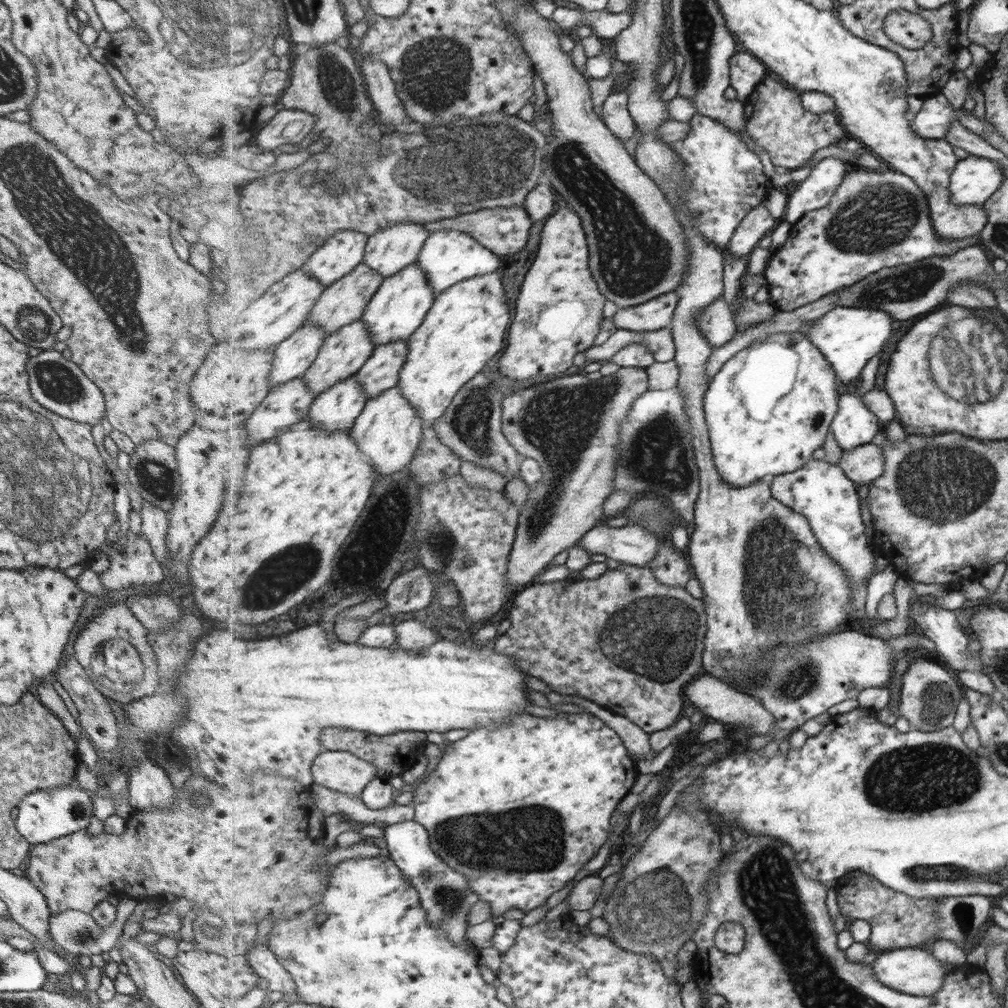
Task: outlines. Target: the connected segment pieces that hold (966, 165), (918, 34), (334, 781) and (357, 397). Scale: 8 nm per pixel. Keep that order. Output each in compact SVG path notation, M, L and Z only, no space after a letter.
M967 156L955 165L950 176L950 198L955 206L986 202L999 189L1003 182L1001 168L997 162L987 158Z
M902 8L891 11L886 20L885 29L887 36L890 36L895 44L911 50L925 46L933 34L929 21Z
M327 751L318 755L312 768L314 784L361 797L366 786L379 778L377 766L352 752Z
M358 374L350 376L349 379L338 382L334 387L328 388L316 397L310 408L310 416L316 429L324 431L340 431L351 429L356 423L356 419L363 412L368 401L367 391L359 382Z

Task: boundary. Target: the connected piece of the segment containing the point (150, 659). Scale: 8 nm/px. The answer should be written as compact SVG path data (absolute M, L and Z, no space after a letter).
M114 603L107 607L101 607L99 613L93 617L90 621L83 626L83 630L80 630L78 637L73 642L73 652L75 653L75 659L77 663L83 667L83 671L87 675L92 675L94 663L91 658L91 654L95 651L95 647L102 645L103 642L109 639L121 639L128 642L135 648L139 658L141 658L141 664L143 664L143 674L141 674L141 682L135 686L134 690L129 690L126 694L114 693L112 691L102 689L101 695L105 698L109 698L113 701L117 701L120 704L128 704L131 701L137 701L143 696L152 696L155 694L155 690L159 688L159 676L156 664L156 658L153 656L153 650L151 646L147 644L145 640L145 632L147 630L141 626L139 621L132 615L130 608L125 603Z

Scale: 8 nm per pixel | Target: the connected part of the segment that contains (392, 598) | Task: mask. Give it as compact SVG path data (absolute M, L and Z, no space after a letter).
M416 563L411 570L402 571L385 591L386 606L379 609L386 617L399 612L427 610L436 590L429 578L430 570Z

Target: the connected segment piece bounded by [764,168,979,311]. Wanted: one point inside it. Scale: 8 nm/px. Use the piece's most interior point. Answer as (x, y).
(879, 219)

